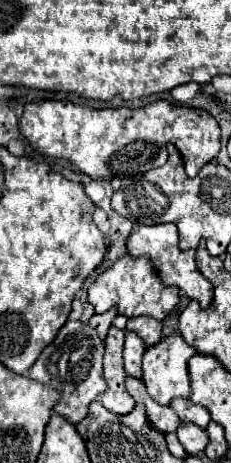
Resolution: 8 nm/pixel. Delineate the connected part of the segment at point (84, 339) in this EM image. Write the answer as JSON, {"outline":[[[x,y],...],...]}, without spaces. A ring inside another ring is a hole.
{"outline":[[[68,320],[60,328],[54,342],[50,346],[46,346],[44,352],[38,356],[38,360],[32,364],[28,376],[32,380],[38,380],[38,382],[58,390],[64,396],[78,398],[80,406],[82,406],[80,418],[84,418],[90,402],[108,388],[106,380],[102,378],[102,354],[104,354],[104,342],[98,338],[96,330],[92,330],[90,324]]]}

